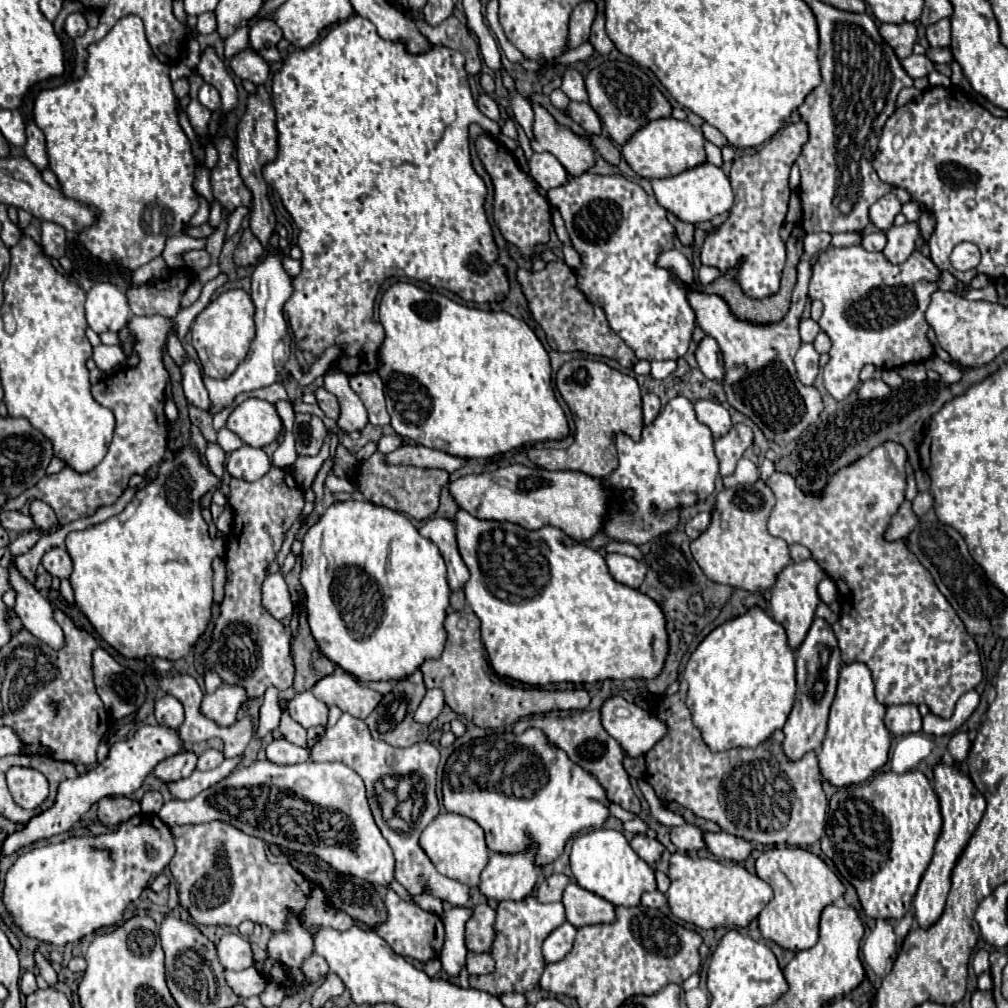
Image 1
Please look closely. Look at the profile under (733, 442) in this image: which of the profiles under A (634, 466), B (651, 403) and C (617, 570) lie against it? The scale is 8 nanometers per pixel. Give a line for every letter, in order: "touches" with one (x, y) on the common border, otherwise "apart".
A: touches (717, 457)
B: apart
C: apart

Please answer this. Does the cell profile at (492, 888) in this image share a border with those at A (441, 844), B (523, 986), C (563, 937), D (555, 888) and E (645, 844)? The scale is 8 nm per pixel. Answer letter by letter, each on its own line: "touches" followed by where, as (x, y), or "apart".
A: touches (482, 869)
B: touches (514, 900)
C: apart
D: touches (536, 886)
E: apart

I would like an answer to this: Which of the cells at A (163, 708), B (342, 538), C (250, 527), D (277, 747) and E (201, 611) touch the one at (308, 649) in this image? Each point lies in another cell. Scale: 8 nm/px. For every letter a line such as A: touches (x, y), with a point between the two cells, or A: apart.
A: apart
B: touches (316, 643)
C: touches (293, 661)
D: apart
E: apart

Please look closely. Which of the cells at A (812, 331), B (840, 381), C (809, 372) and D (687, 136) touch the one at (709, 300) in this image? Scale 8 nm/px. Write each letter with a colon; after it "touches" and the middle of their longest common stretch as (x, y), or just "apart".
A: touches (798, 331)
B: touches (809, 281)
C: touches (796, 370)
D: apart

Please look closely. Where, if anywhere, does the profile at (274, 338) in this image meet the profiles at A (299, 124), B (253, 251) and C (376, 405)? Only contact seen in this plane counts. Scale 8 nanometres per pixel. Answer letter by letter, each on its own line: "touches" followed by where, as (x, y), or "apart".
A: touches (289, 296)
B: touches (262, 255)
C: apart

